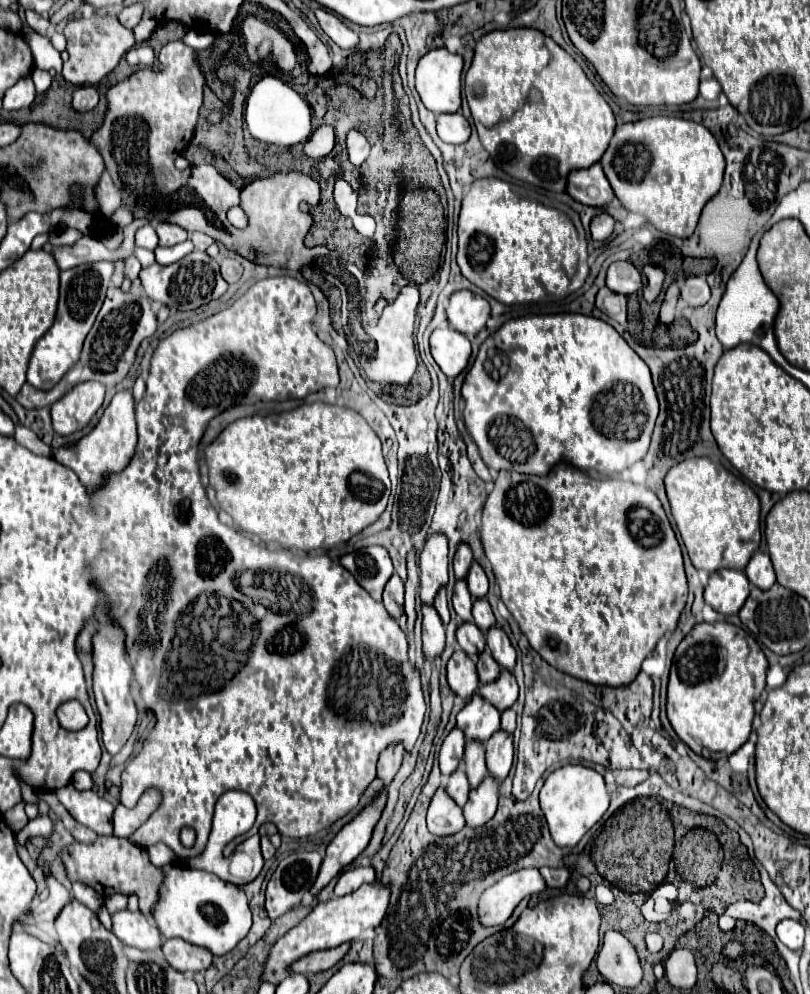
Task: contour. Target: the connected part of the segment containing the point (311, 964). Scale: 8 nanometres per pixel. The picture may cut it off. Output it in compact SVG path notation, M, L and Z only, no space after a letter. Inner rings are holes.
M350 944L344 946L336 946L332 950L320 950L314 954L308 954L304 958L300 958L294 966L292 972L300 972L300 974L310 974L310 972L324 972L328 968L332 968L336 962L340 962L346 952L350 950Z

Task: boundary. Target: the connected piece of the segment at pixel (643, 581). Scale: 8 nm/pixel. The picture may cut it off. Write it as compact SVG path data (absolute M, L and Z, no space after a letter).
M556 464L550 474L546 476L530 476L530 474L520 474L520 472L508 472L502 470L500 476L494 482L494 490L488 494L488 500L482 510L482 548L486 558L492 564L492 572L498 580L500 586L500 598L518 622L520 630L528 638L530 646L554 668L572 674L574 678L580 678L590 684L600 684L600 686L622 686L628 684L636 678L640 672L642 660L654 650L658 638L664 632L672 632L676 628L676 622L680 618L680 612L686 604L688 596L688 584L686 584L686 574L684 574L684 564L682 564L682 552L680 544L674 536L674 530L670 528L670 522L664 514L664 508L658 500L658 496L648 490L646 486L634 484L634 482L624 482L624 480L596 480L590 478L586 472L574 468L572 464Z

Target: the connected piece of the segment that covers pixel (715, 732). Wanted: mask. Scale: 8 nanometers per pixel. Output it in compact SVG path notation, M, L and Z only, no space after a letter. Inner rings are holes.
M728 622L696 624L676 648L666 714L678 738L696 754L720 760L736 752L750 736L754 700L766 686L766 656L758 642Z

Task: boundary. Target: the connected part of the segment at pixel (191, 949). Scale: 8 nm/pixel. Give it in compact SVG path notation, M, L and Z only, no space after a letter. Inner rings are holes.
M180 938L166 940L162 950L164 950L166 962L180 972L200 972L212 964L212 954L208 950L188 944Z

